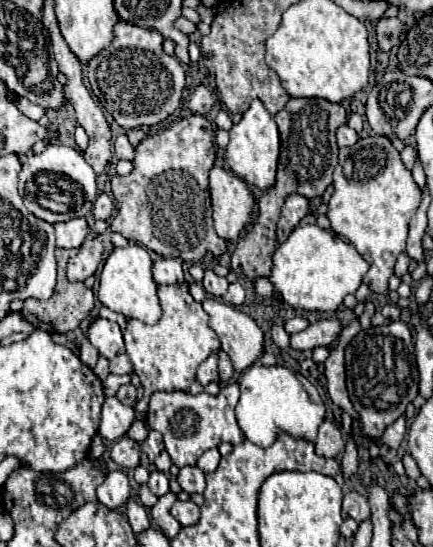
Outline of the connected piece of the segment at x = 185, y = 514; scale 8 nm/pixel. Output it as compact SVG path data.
M176 500L172 506L172 516L180 522L180 526L192 526L200 520L200 508L194 502Z

